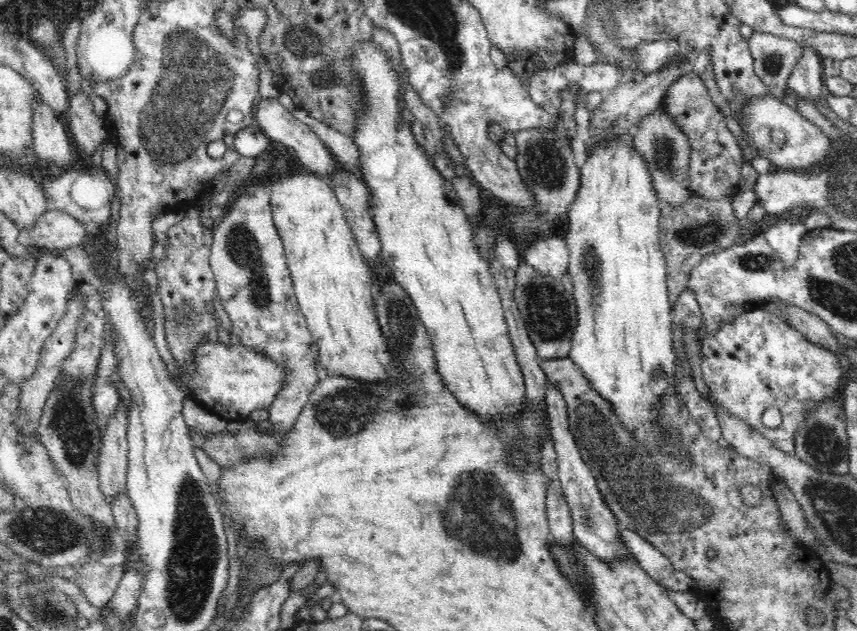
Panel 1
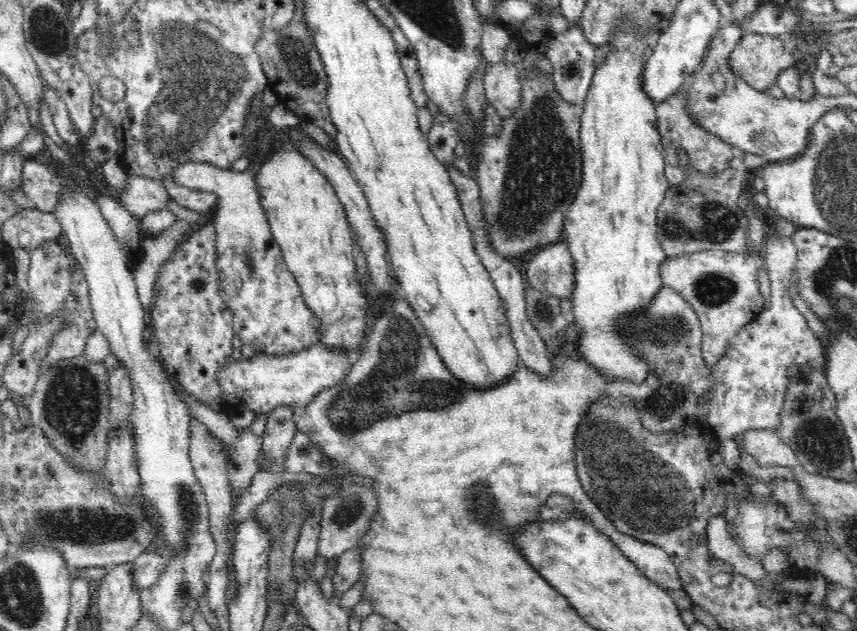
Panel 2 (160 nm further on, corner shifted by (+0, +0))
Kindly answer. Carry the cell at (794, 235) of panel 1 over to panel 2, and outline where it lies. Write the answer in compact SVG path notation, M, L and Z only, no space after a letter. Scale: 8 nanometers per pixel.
M777 233L766 235L762 249L771 284L771 305L752 318L730 342L726 354L710 366L716 386L709 393L710 410L706 424L719 441L750 429L772 429L777 432L779 414L784 409L785 394L788 391L788 367L808 365L824 372L827 363L823 342L810 329L806 318L790 299L788 287L798 260L792 236Z

